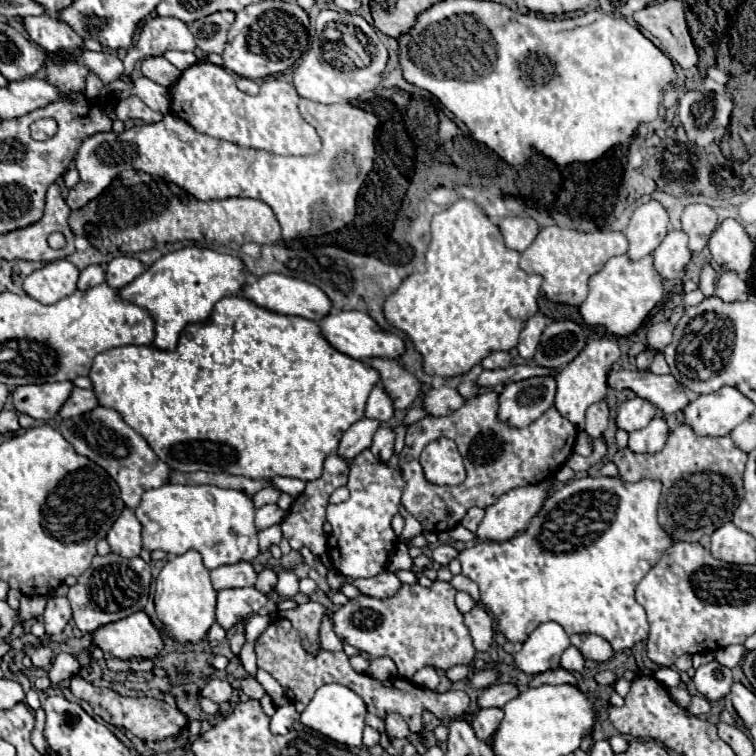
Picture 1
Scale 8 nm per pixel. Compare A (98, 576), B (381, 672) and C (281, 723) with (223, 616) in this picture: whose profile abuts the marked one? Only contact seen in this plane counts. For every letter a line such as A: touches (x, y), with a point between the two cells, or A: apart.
A: apart
B: apart
C: apart

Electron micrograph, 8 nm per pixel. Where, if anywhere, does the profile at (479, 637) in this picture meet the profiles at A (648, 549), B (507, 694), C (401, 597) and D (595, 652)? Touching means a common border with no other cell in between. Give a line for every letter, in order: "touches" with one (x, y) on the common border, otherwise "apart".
A: touches (489, 613)
B: apart
C: touches (469, 633)
D: apart

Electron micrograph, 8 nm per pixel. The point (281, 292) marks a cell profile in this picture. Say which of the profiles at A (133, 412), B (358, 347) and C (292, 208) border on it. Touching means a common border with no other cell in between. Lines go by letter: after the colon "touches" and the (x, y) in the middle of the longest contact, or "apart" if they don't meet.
A: touches (278, 312)
B: touches (326, 316)
C: apart

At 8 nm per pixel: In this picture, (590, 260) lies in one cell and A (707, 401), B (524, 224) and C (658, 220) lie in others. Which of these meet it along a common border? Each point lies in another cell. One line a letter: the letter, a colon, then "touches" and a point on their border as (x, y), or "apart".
A: apart
B: touches (530, 243)
C: touches (628, 241)

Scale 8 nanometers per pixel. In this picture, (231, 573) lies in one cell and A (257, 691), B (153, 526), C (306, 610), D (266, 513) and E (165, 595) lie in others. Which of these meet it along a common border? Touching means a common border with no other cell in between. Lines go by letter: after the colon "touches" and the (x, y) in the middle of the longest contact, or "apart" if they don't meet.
A: apart
B: touches (231, 564)
C: apart
D: apart
E: touches (211, 582)

